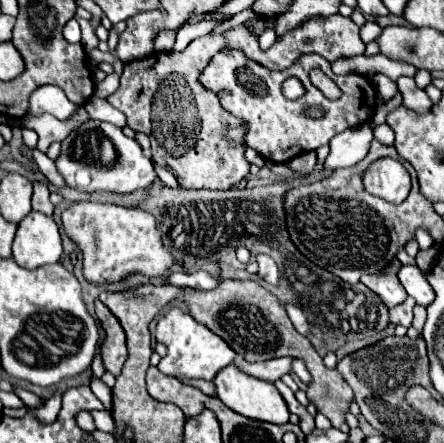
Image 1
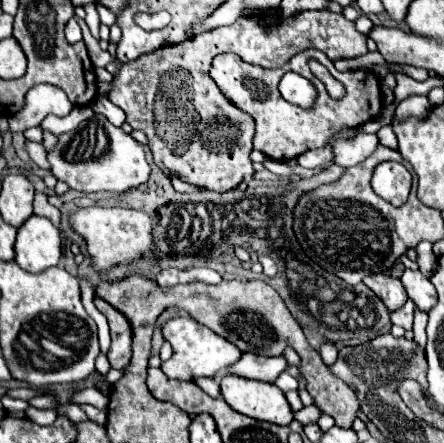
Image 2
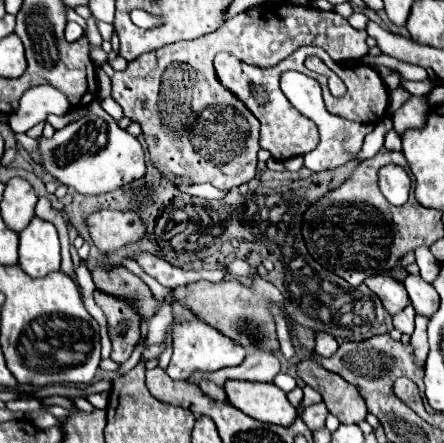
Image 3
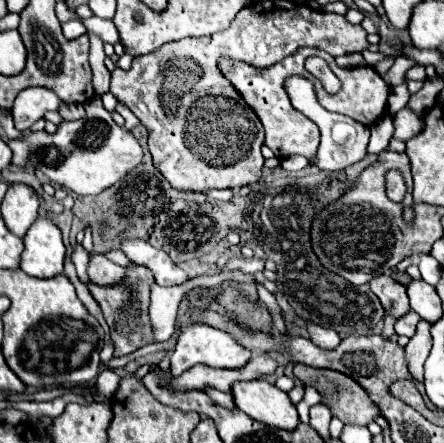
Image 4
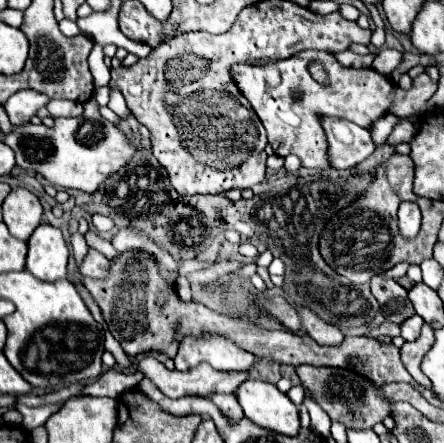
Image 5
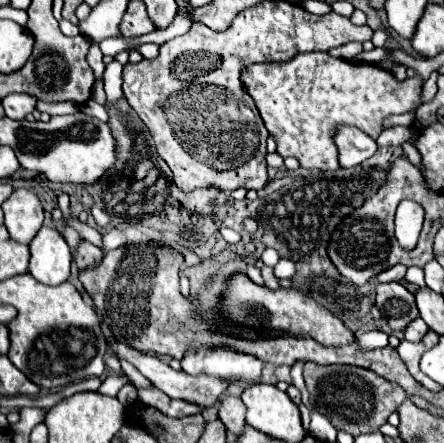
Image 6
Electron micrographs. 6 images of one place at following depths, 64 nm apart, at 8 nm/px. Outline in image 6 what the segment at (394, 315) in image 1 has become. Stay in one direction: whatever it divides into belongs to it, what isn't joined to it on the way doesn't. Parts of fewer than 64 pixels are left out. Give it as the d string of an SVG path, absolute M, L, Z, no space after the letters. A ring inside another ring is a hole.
M416 318L416 320L412 320L412 322L404 328L404 340L408 340L408 342L420 342L422 336L424 336L424 332L428 332L426 322L424 322L422 318Z

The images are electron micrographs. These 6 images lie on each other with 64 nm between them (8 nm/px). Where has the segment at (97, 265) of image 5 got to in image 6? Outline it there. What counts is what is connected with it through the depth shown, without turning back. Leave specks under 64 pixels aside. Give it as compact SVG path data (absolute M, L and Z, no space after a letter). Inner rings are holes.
M82 242L80 246L78 246L78 250L74 250L74 256L76 256L76 264L78 264L78 268L80 270L88 270L88 268L94 268L100 260L102 260L102 250L100 248L96 248L96 246L92 246L90 242Z

